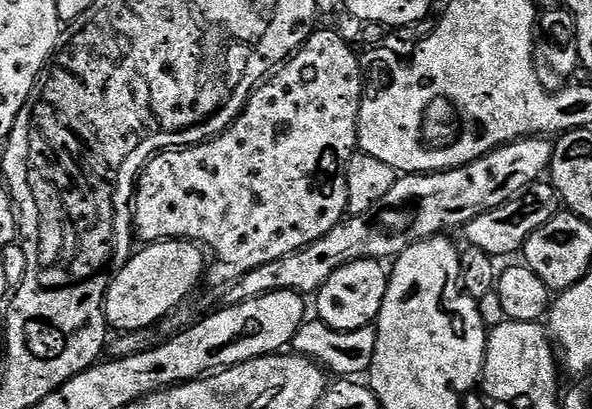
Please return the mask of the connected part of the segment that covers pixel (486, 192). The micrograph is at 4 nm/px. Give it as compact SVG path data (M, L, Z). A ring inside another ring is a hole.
M541 136L536 137L523 137L521 141L512 141L509 145L501 145L498 149L493 149L491 153L486 153L480 159L476 159L472 163L468 163L464 167L460 167L459 169L446 169L442 173L412 173L409 175L402 175L397 178L395 185L392 187L391 191L388 192L388 195L382 202L380 202L379 211L375 217L370 216L351 216L349 219L343 220L341 225L338 225L335 229L330 231L328 235L324 235L320 238L316 243L312 243L308 246L307 249L301 249L298 253L293 253L292 255L288 255L284 259L276 259L276 263L266 263L264 267L258 267L253 269L252 271L244 274L242 277L238 278L237 281L233 282L229 286L230 289L226 293L226 299L224 299L226 305L235 305L236 303L240 303L246 299L256 299L260 295L268 295L272 291L292 291L293 293L301 293L303 295L314 295L317 294L318 288L320 288L323 283L328 279L328 275L332 275L332 271L336 271L340 267L344 267L348 263L352 263L353 261L359 261L360 259L364 259L365 257L369 257L371 259L387 259L386 257L390 257L389 259L397 258L398 254L403 253L405 249L408 247L412 247L416 243L420 243L421 241L429 241L430 238L439 236L443 231L450 231L446 229L454 229L459 225L459 227L465 227L469 224L470 221L476 219L477 216L480 216L484 212L490 212L494 208L500 207L502 204L508 203L512 199L516 199L518 195L520 195L523 191L529 188L530 185L534 185L538 182L541 182L543 178L547 176L550 160L554 155L555 146L551 144L549 140L543 139Z

